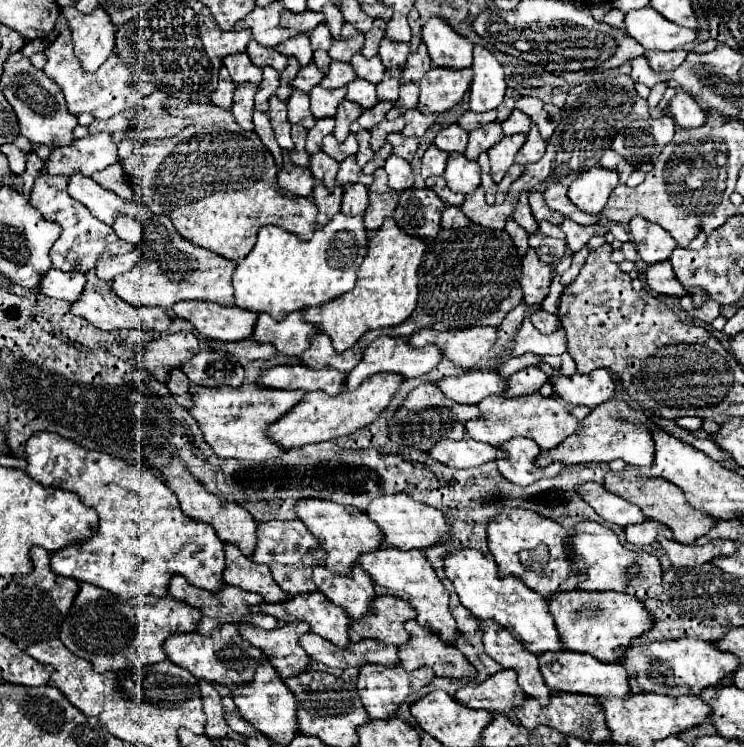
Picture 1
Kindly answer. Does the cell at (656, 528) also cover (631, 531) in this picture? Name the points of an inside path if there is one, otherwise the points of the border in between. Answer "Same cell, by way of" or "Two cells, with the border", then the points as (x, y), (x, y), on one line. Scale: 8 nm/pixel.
Same cell, by way of (644, 537)

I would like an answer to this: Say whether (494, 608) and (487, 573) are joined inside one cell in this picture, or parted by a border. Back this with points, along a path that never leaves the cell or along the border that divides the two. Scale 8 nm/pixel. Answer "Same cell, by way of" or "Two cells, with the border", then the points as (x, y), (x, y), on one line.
Same cell, by way of (485, 604)

